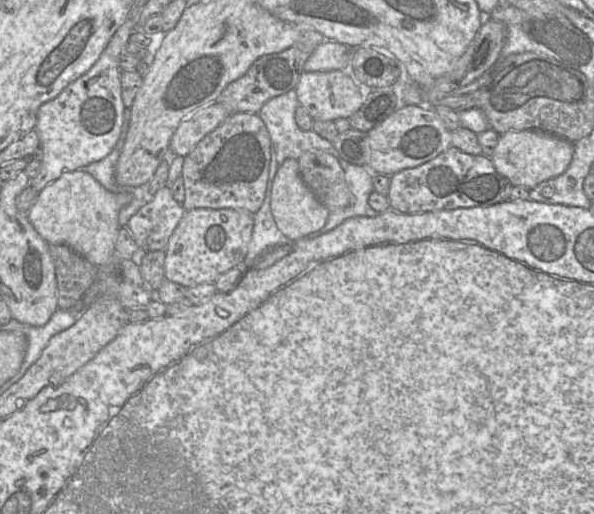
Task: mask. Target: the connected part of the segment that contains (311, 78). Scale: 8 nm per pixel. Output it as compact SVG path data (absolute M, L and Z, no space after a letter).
M341 70L328 72L303 72L295 87L298 102L313 120L334 121L348 118L363 104L359 87L353 79Z

